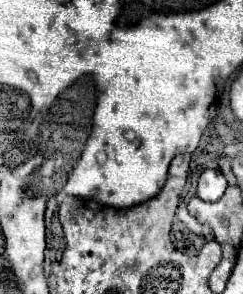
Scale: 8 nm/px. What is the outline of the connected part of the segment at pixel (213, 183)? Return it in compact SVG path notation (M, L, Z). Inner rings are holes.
M204 170L198 178L198 196L204 202L216 202L226 190L226 178L218 170Z

